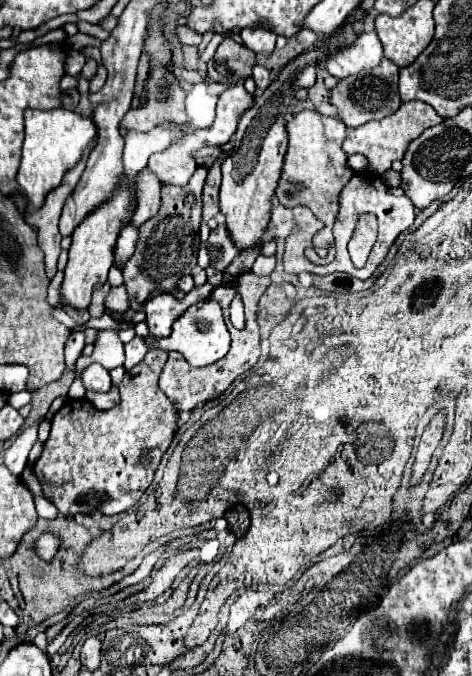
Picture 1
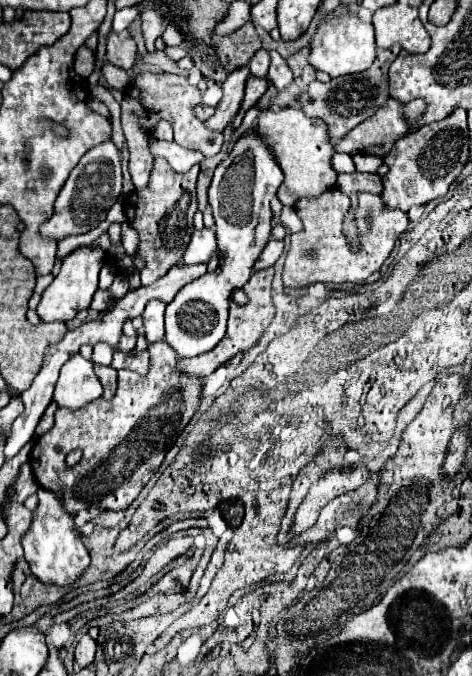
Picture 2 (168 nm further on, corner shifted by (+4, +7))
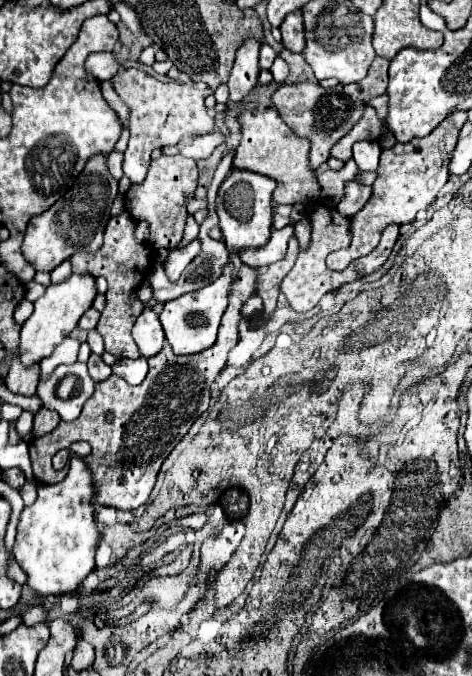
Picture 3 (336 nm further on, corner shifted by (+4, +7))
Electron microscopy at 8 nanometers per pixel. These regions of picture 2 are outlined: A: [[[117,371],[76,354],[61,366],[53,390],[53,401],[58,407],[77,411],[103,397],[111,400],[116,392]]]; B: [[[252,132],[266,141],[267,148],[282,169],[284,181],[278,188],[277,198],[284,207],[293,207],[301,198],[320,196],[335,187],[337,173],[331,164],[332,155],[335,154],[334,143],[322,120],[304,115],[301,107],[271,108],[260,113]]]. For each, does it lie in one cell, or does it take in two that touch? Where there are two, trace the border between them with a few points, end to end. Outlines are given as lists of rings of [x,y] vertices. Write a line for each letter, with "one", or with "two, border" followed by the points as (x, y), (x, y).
A: two, border (93, 363), (93, 372), (101, 384), (102, 396)
B: one

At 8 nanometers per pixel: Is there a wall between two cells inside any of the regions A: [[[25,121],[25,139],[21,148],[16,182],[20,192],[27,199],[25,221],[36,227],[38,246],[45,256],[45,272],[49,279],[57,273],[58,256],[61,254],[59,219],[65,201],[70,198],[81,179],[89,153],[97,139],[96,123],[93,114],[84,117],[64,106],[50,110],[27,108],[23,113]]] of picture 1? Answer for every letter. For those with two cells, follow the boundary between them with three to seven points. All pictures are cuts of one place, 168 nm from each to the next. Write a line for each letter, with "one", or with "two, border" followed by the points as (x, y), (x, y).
A: two, border (92, 145), (64, 174), (61, 182), (45, 196), (41, 207), (28, 205)

